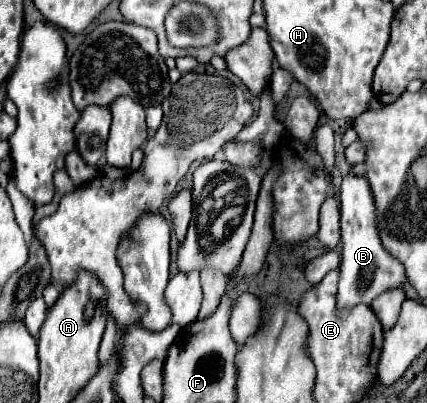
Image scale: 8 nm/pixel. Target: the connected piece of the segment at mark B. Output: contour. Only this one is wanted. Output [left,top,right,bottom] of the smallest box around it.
[338,173,404,309]

